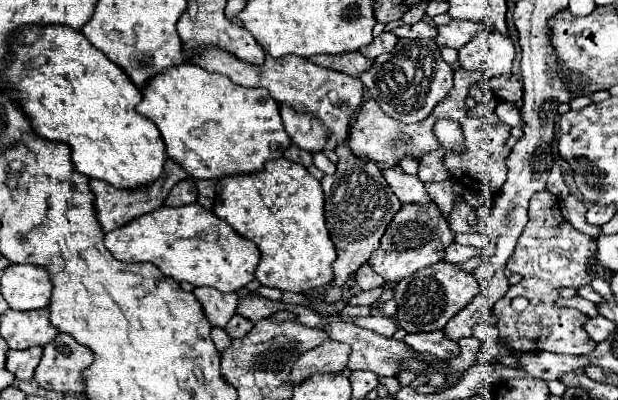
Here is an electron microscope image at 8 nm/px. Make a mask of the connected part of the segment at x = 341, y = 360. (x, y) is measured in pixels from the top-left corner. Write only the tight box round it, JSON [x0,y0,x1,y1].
[292,339,350,383]

